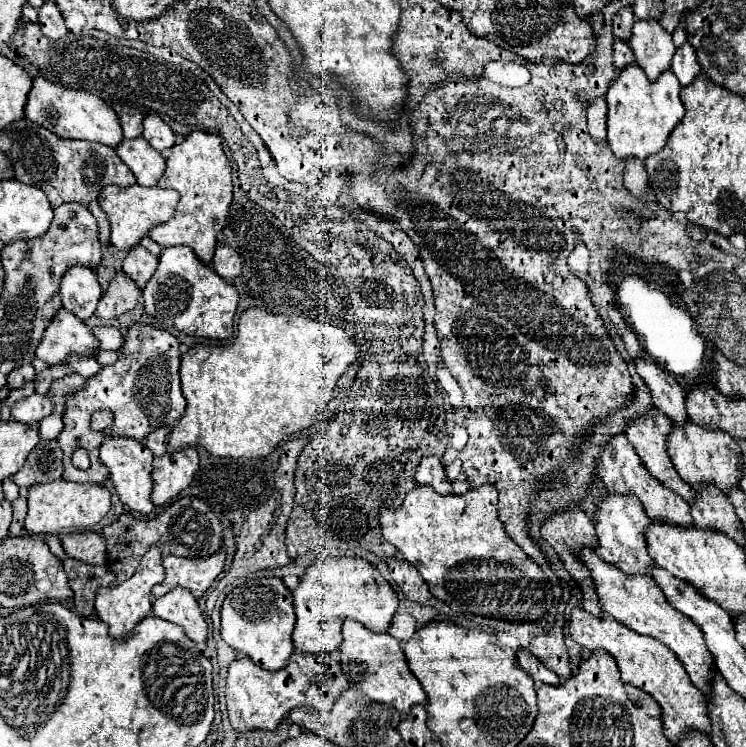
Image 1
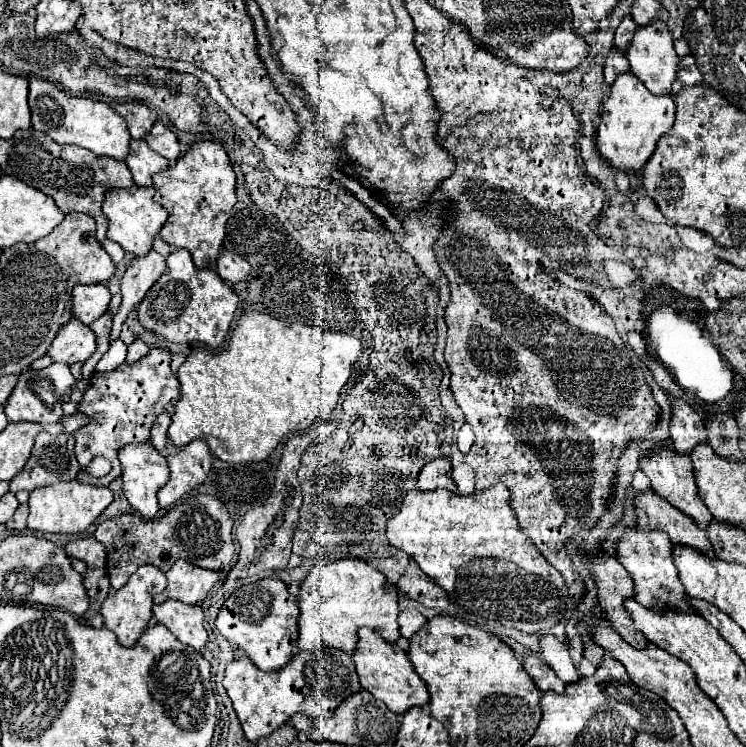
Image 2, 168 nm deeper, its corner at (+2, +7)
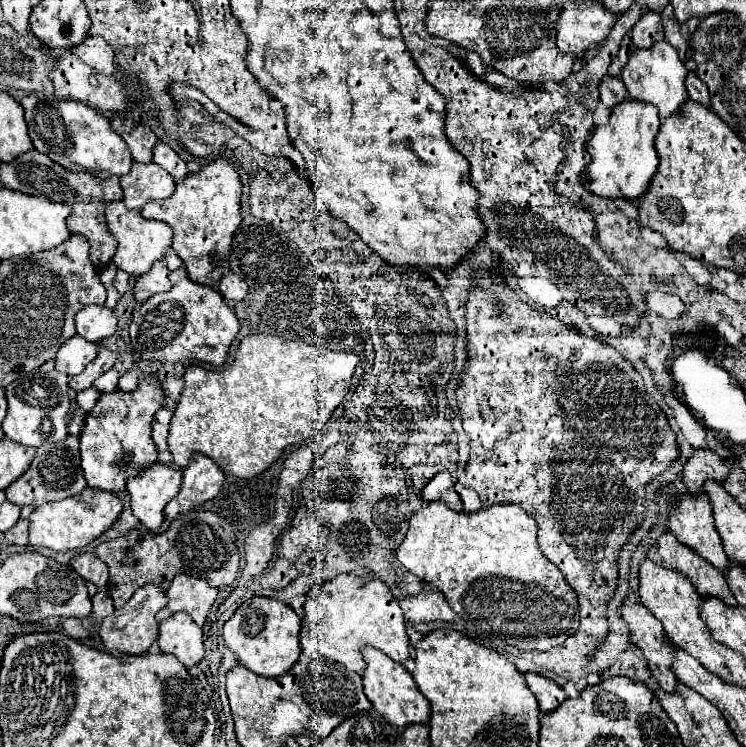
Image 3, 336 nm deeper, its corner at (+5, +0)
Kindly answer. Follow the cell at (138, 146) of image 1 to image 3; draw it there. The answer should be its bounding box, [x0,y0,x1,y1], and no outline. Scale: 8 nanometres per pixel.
[121,162,175,210]

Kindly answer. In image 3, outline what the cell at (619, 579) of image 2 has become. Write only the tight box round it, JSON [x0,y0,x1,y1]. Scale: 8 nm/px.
[621,602,677,692]

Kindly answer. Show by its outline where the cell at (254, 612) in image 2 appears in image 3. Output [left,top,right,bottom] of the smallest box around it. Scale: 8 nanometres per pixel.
[223,596,301,678]

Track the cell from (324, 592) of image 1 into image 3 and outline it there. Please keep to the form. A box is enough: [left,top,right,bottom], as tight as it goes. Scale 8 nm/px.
[301,574,409,674]

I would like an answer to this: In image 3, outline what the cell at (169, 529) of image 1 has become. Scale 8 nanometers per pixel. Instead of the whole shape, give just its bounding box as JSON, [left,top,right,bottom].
[97,510,239,608]

